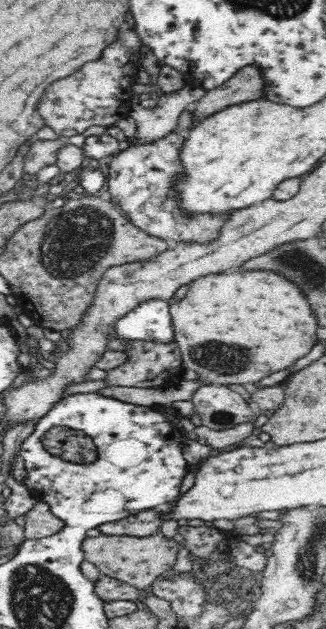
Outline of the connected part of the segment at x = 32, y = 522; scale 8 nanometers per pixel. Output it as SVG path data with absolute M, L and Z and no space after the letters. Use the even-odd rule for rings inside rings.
M37 500L33 509L25 515L24 537L27 540L37 540L56 534L63 528L63 521L50 512L49 504Z

